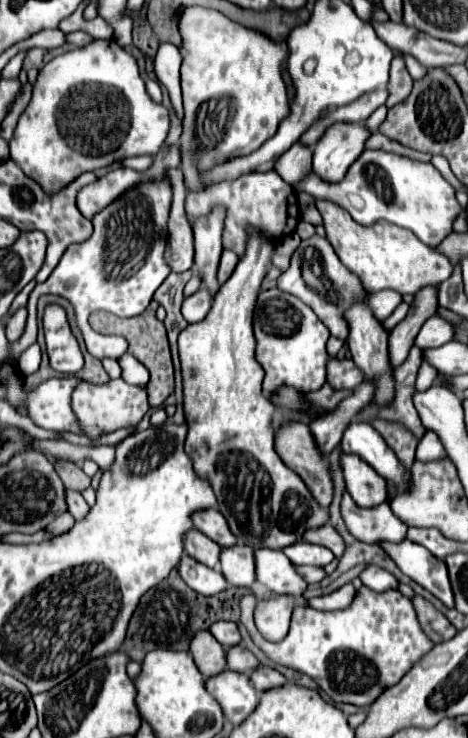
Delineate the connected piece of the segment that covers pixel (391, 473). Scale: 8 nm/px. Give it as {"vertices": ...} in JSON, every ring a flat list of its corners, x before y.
{"vertices":[[350,423,342,437,342,449,348,455,360,457,368,463,388,485,388,499,408,493,412,487,412,473,400,463,396,453,386,445,382,435,368,423]]}

